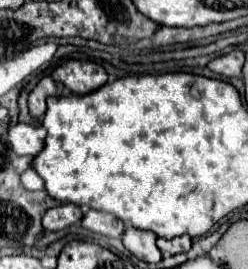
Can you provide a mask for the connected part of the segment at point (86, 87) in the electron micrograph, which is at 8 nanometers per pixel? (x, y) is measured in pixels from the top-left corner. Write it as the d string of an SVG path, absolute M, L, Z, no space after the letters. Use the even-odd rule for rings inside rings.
M68 59L60 67L52 71L52 79L60 81L66 85L68 91L76 95L90 93L98 87L102 87L108 79L106 71L102 65L94 61L78 61L78 59Z

